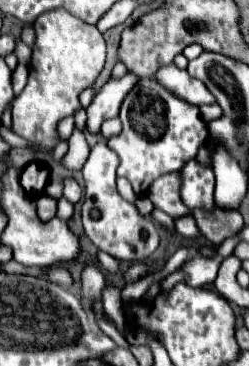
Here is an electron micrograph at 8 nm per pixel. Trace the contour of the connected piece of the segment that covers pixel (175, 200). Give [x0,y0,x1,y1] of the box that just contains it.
[147,173,187,219]

